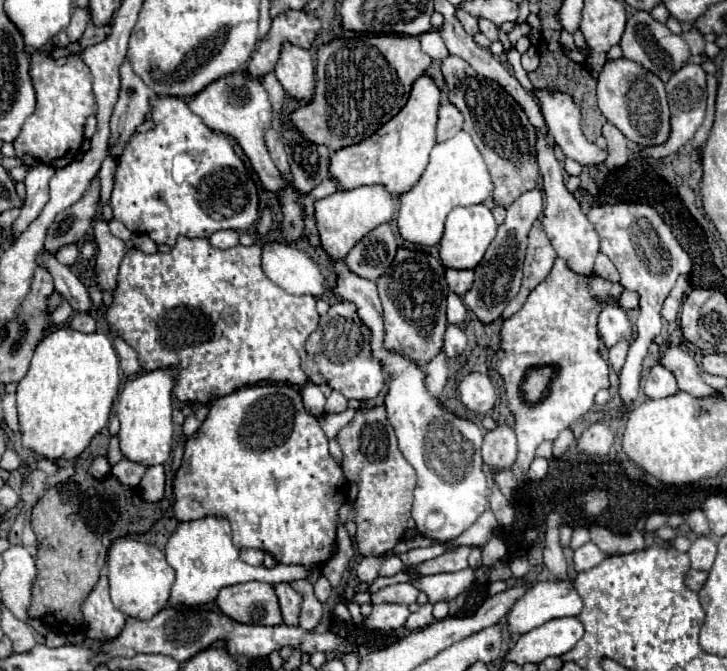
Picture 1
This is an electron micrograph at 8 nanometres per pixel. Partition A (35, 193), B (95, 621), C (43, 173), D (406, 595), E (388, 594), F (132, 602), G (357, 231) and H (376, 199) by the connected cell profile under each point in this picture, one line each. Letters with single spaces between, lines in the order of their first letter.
A C
B
D E
F
G H

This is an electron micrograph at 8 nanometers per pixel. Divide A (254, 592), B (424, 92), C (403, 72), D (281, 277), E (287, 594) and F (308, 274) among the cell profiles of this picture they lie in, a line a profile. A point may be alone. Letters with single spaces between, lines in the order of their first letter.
A
B
C
D F
E

